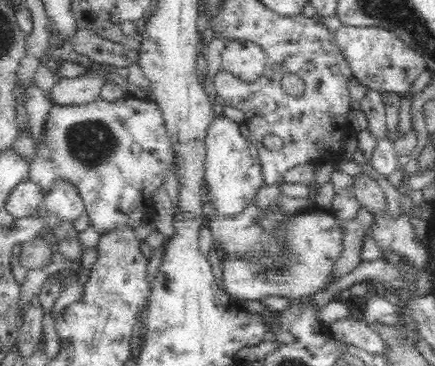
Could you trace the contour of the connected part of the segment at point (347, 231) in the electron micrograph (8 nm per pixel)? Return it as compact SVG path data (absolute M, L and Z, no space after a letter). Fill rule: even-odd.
M360 206L353 220L341 220L335 216L335 221L341 230L341 256L336 261L332 271L335 280L351 273L362 262L361 250L365 236L372 233L374 212L365 206Z

